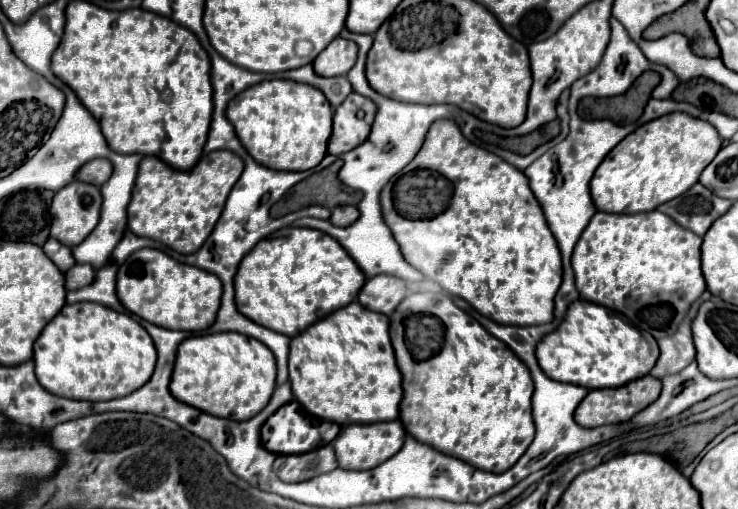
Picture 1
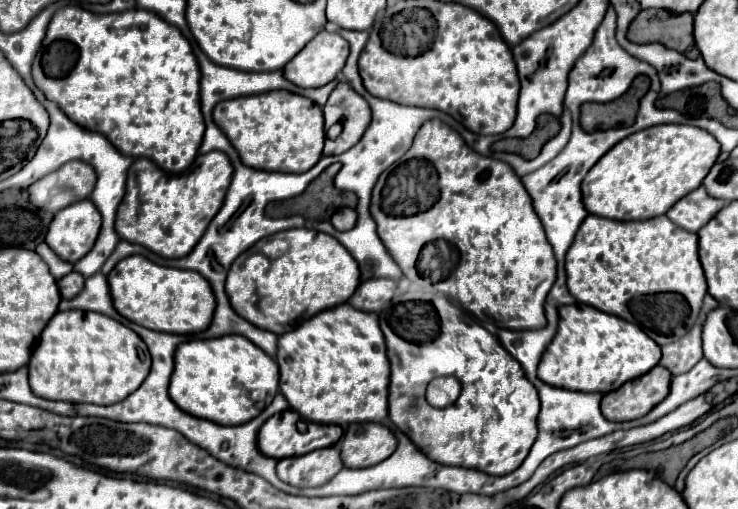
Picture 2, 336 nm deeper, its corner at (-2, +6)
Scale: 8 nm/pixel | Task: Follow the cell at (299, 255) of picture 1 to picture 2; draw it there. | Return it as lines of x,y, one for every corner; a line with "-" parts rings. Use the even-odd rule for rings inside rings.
292,228
258,240
228,270
226,294
236,314
258,328
284,334
306,318
348,302
360,284
358,264
332,236
312,228

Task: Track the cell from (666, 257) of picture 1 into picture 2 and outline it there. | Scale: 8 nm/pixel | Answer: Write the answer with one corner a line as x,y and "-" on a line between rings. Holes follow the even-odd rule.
592,214
586,216
566,254
566,274
568,290
578,302
634,322
660,346
682,338
694,326
702,308
702,298
708,292
704,270
698,260
698,236
678,228
664,214
636,222
608,220

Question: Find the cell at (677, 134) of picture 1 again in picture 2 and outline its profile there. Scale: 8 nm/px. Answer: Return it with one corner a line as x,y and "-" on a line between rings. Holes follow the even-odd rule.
660,124
626,136
586,174
582,200
590,214
610,220
646,220
666,214
674,202
698,188
718,160
718,140
688,124

